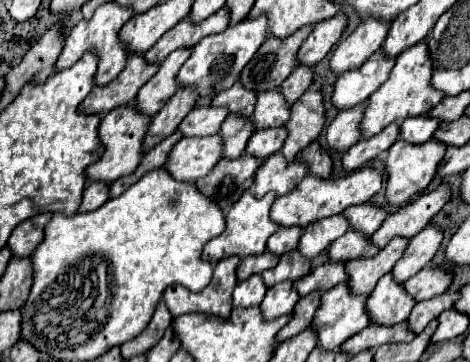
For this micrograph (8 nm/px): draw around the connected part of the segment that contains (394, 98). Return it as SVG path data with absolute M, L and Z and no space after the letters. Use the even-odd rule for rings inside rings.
M421 40L417 46L405 50L403 54L397 56L397 62L389 74L389 78L381 84L381 88L377 92L373 92L367 98L367 106L363 112L363 118L359 122L359 130L363 138L371 138L375 134L379 134L385 126L389 124L401 124L405 118L413 118L413 116L421 116L425 112L429 112L435 104L441 102L443 94L435 88L431 88L431 60L429 60L429 52L427 52L427 44L425 40Z

